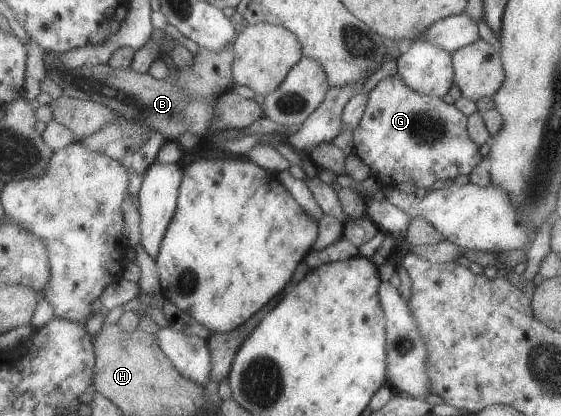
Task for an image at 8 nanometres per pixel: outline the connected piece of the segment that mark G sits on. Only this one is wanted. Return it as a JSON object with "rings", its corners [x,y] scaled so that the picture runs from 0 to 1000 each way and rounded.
{"rings":[[[697,180],[679,190],[654,224],[652,257],[636,308],[629,310],[629,368],[654,397],[660,421],[683,454],[706,450],[711,440],[733,438],[740,452],[766,454],[777,435],[809,430],[818,421],[832,421],[856,394],[861,377],[854,373],[854,353],[840,339],[831,315],[831,279],[809,252],[793,250],[786,236],[763,233],[740,224],[717,200],[715,185]]]}

